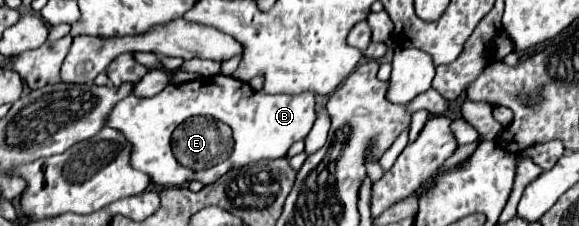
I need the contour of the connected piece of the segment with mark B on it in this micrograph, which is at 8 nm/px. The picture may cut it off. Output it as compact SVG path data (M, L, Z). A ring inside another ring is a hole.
M226 75L200 77L190 83L172 83L158 95L148 99L138 99L134 95L122 99L106 119L106 127L120 131L132 145L130 165L146 175L150 175L154 185L184 185L192 179L212 185L230 169L244 167L260 159L284 157L292 143L304 139L312 129L316 119L314 113L314 93L300 95L268 95L264 91L254 91L248 83ZM190 117L210 117L226 123L232 129L234 147L232 153L222 161L216 161L204 169L186 169L178 163L172 153L172 131Z

